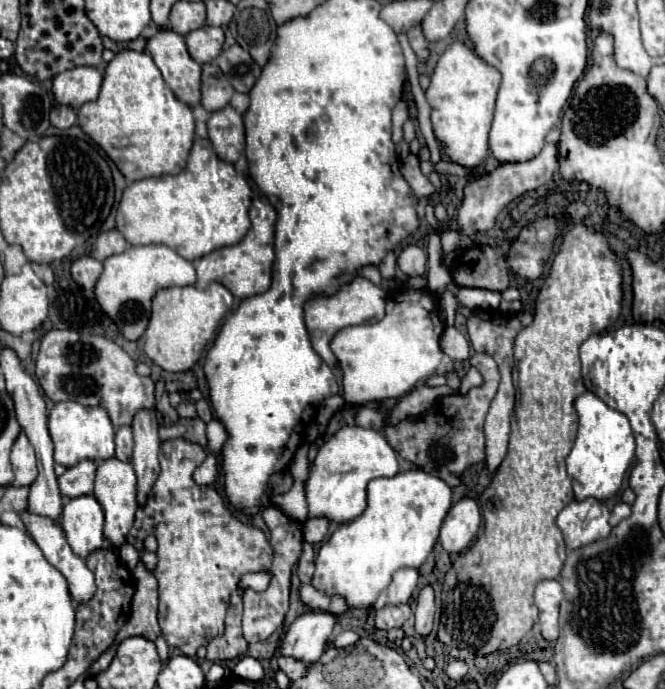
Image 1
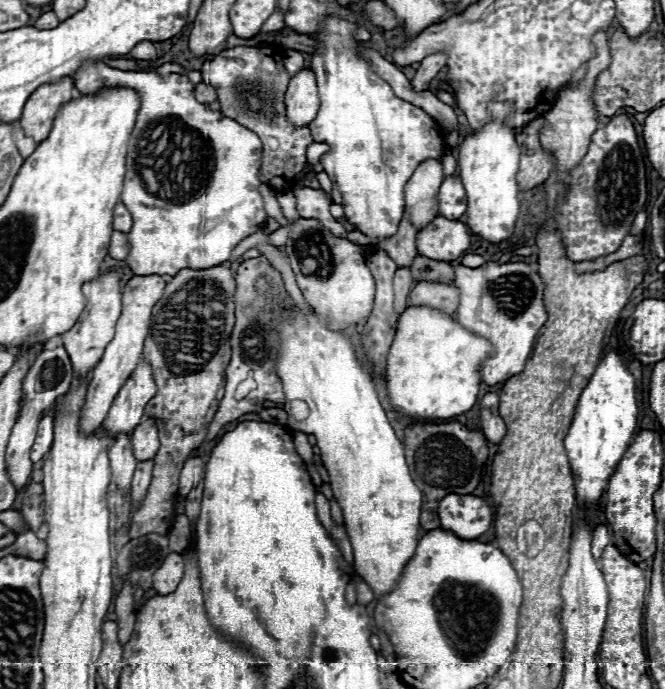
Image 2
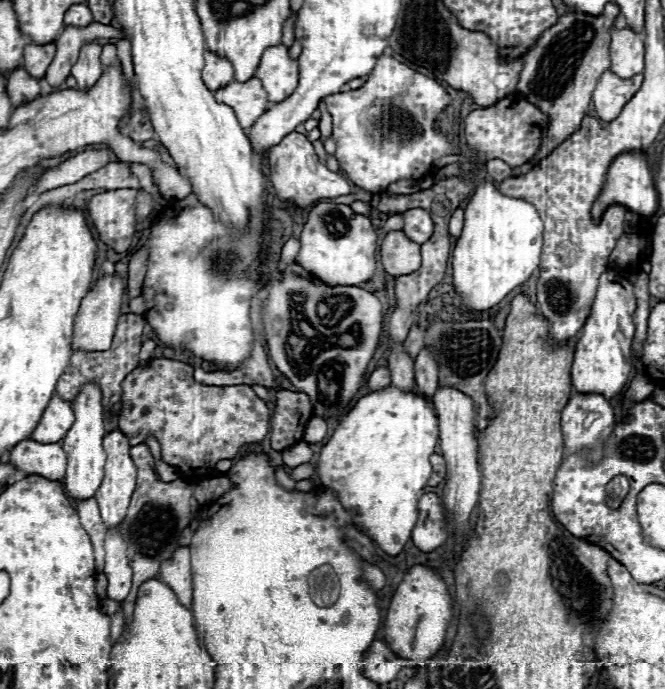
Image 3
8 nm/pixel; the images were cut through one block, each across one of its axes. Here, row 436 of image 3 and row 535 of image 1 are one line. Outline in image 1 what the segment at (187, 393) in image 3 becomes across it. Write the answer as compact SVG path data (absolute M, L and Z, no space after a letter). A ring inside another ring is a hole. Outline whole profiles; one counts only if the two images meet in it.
M184 438L162 442L160 476L146 506L136 512L136 522L128 534L128 544L132 544L136 550L142 550L142 540L148 534L158 538L158 564L154 568L154 576L158 580L158 622L166 642L190 658L196 656L200 646L206 646L214 636L224 632L228 600L238 586L238 578L246 572L264 572L272 562L272 548L266 536L258 528L246 526L234 518L224 496L218 494L212 486L196 486L192 482L192 472L196 466L200 466L200 462L204 462L206 456L208 452L202 446Z

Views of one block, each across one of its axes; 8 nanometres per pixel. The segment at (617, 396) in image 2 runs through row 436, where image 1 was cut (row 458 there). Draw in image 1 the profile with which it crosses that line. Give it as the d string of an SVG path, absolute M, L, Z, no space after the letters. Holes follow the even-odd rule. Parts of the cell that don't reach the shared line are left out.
M584 392L574 400L574 410L578 414L578 434L572 452L566 456L568 478L572 482L576 500L580 498L600 498L606 500L620 490L622 478L634 458L634 434L628 418L608 408L596 394Z

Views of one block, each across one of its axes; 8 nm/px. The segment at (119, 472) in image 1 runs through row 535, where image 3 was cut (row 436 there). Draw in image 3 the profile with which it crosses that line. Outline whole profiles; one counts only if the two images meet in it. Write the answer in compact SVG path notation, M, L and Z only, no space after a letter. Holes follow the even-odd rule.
M114 430L104 436L106 468L100 488L94 498L98 500L102 520L108 528L114 528L126 516L130 496L136 486L136 466L130 458L130 444L124 432Z

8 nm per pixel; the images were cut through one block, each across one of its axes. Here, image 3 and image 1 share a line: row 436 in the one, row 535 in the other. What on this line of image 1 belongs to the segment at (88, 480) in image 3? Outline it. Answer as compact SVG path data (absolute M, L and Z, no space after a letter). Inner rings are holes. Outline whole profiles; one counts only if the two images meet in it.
M94 496L72 498L64 504L60 526L74 554L84 560L104 544L104 510Z

